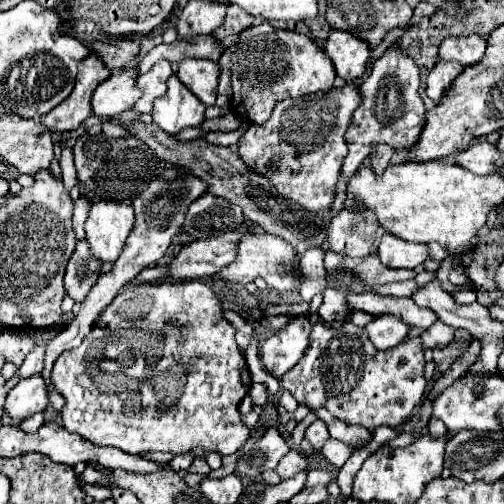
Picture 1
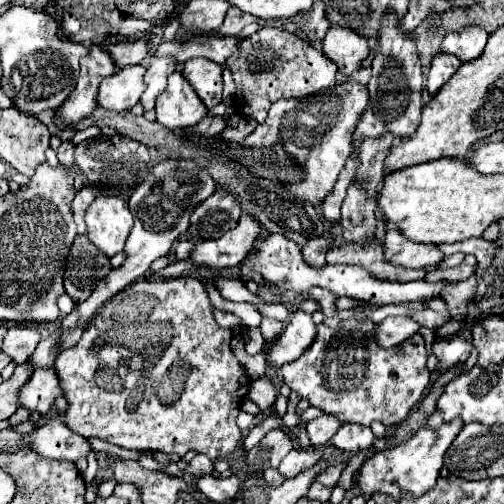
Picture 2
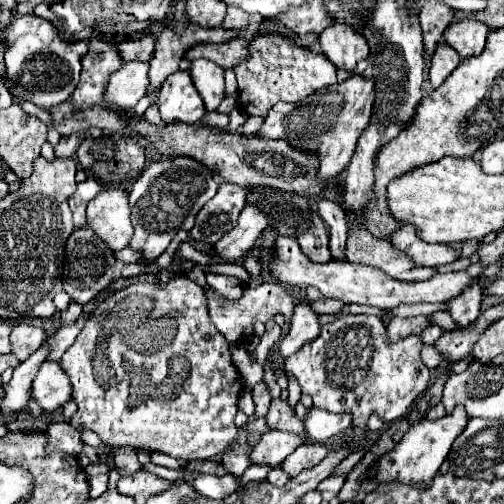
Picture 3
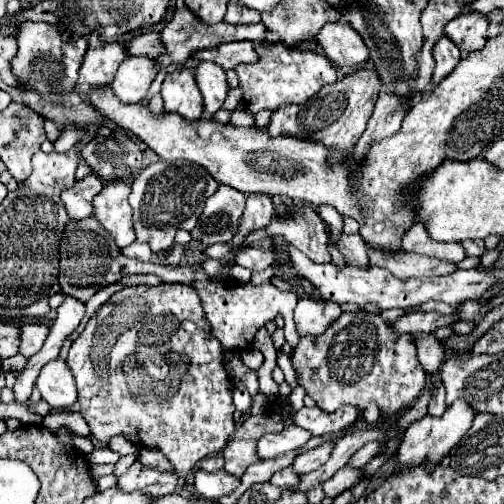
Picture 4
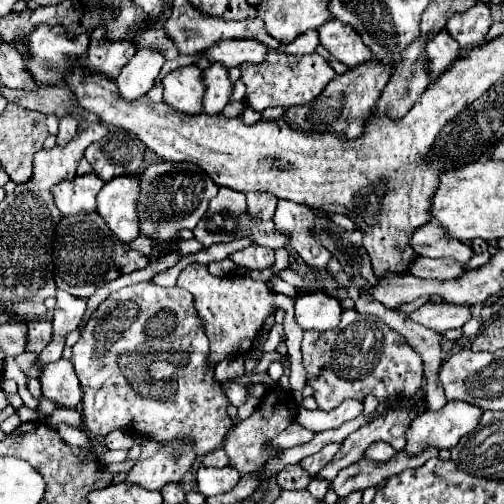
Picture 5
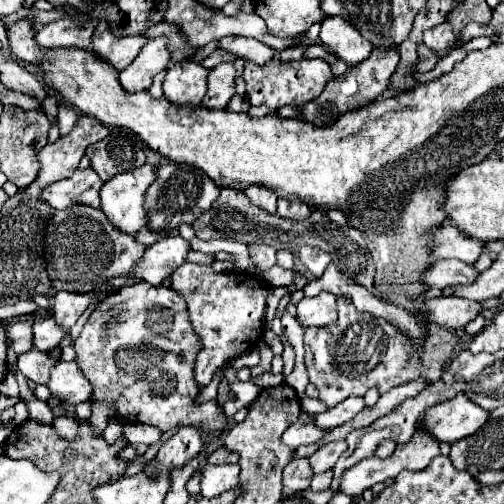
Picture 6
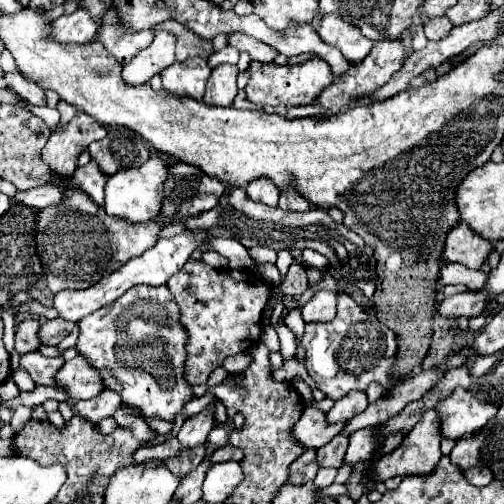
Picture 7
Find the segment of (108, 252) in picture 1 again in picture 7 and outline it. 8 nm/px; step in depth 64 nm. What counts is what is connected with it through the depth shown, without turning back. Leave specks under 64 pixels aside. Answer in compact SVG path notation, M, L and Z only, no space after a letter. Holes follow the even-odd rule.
M150 158L148 162L144 162L138 168L128 168L122 172L116 172L114 176L108 178L106 186L104 186L104 210L110 216L122 218L130 224L144 224L150 220L156 220L156 212L160 210L160 200L164 196L160 196L160 184L164 184L164 176L166 176L166 162L162 162L160 158ZM140 198L146 204L146 210L140 210Z

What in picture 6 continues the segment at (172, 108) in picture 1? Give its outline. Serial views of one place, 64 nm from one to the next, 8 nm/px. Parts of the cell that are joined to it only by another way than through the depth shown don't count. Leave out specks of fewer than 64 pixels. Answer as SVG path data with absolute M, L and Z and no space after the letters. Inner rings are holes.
M196 62L172 64L164 76L164 98L178 106L198 108L206 94L208 70Z

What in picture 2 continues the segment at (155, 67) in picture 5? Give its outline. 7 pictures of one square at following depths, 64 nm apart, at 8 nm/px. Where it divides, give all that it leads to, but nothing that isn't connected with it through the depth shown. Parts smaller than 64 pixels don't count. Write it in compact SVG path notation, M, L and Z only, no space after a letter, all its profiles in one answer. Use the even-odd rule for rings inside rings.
M126 66L112 76L108 76L100 88L98 88L98 108L112 110L112 112L124 112L130 110L134 104L138 104L142 92L144 92L144 66Z

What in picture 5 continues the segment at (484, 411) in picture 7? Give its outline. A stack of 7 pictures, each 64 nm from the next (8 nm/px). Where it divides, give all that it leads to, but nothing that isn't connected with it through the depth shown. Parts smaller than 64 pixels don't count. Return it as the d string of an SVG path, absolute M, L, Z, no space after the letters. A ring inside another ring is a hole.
M462 400L448 402L440 412L424 412L408 428L404 452L416 456L426 448L454 448L462 436L476 428L480 416L480 408Z

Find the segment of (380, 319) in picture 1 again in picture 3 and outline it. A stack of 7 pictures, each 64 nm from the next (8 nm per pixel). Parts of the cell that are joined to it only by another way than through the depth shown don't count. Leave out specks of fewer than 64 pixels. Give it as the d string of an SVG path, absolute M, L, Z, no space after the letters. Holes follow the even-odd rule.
M414 316L414 318L392 318L386 324L386 336L390 342L398 342L412 334L422 334L424 328L428 328L430 322L426 316Z

